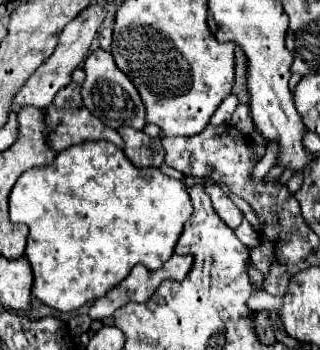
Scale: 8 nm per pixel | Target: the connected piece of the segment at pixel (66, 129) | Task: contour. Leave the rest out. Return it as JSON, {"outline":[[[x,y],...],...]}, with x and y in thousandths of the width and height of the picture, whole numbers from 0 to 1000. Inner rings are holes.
{"outline":[[[241,234],[209,240],[209,246],[166,280],[166,297],[134,314],[134,337],[141,337],[141,354],[172,377],[166,389],[147,389],[147,411],[153,411],[172,434],[197,434],[197,429],[209,429],[216,417],[234,417],[234,411],[272,406],[272,400],[341,400],[341,406],[353,406],[359,417],[384,423],[378,389],[372,389],[353,366],[334,366],[316,343],[303,343],[303,337],[266,309],[266,297],[259,297],[259,286],[253,286],[253,246],[247,246]]]}

